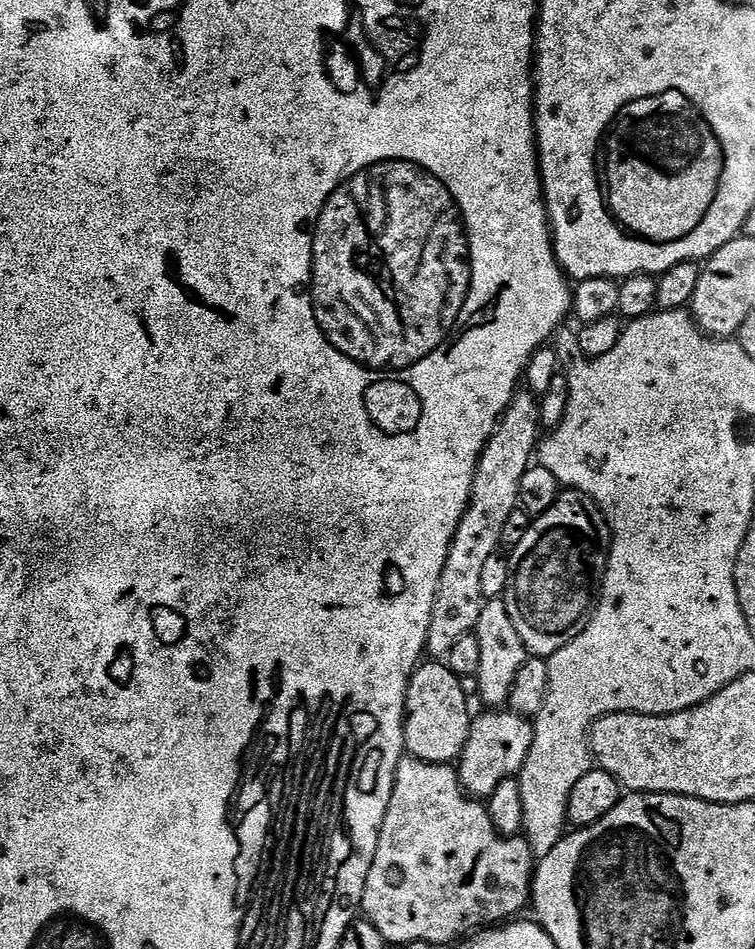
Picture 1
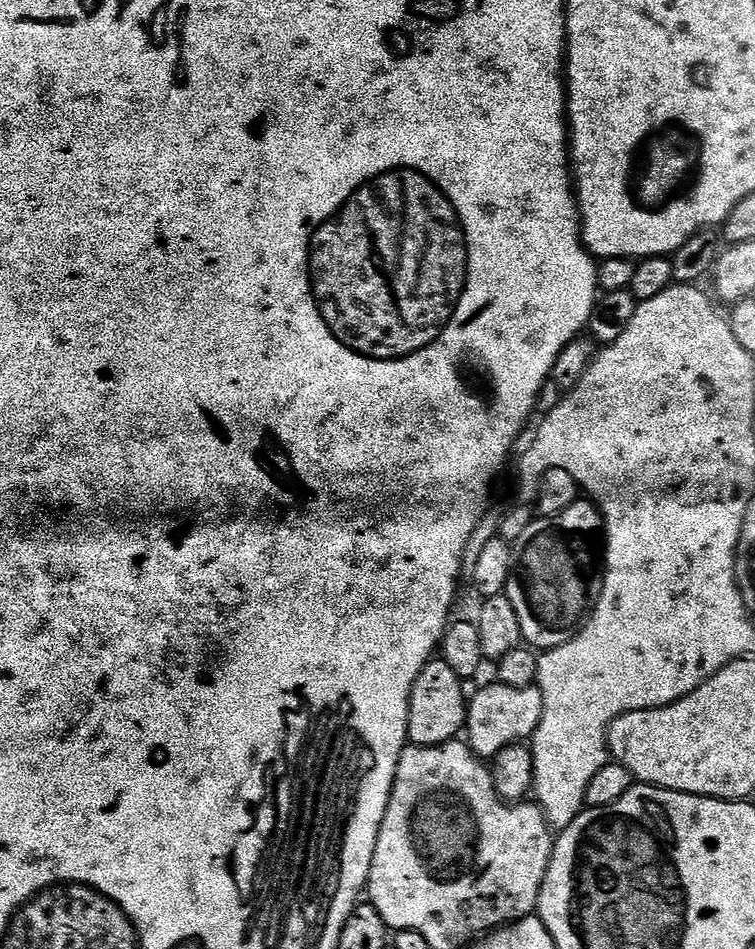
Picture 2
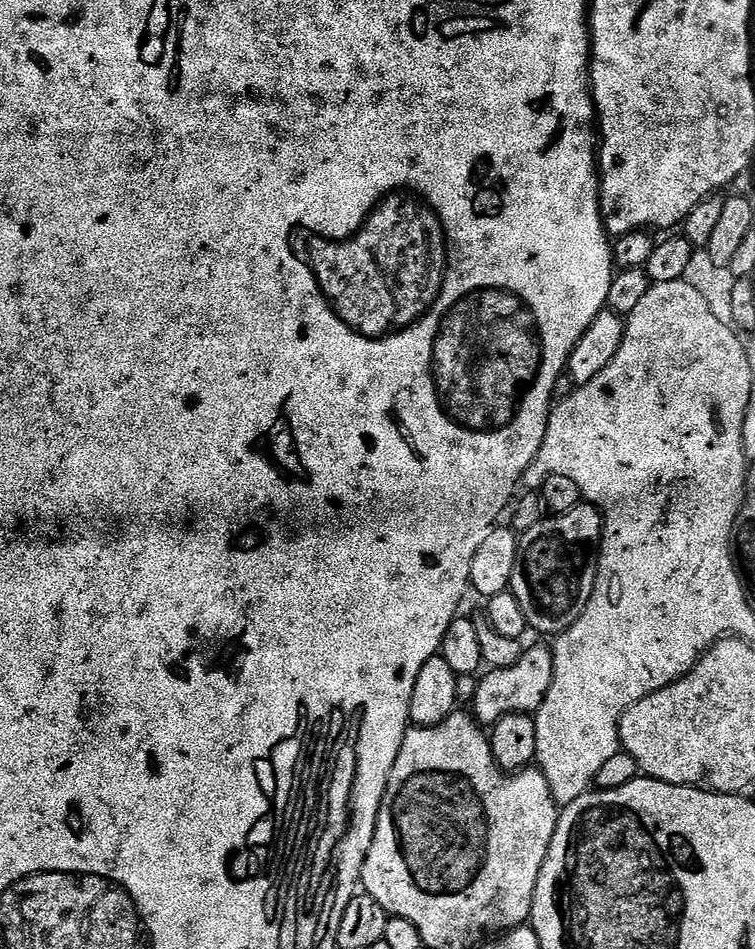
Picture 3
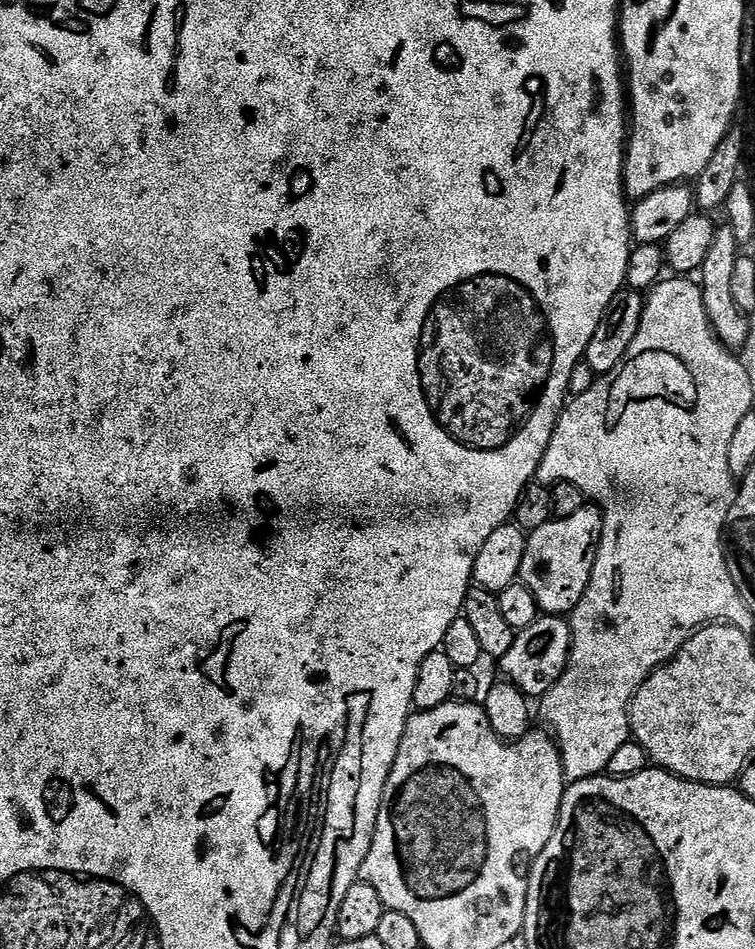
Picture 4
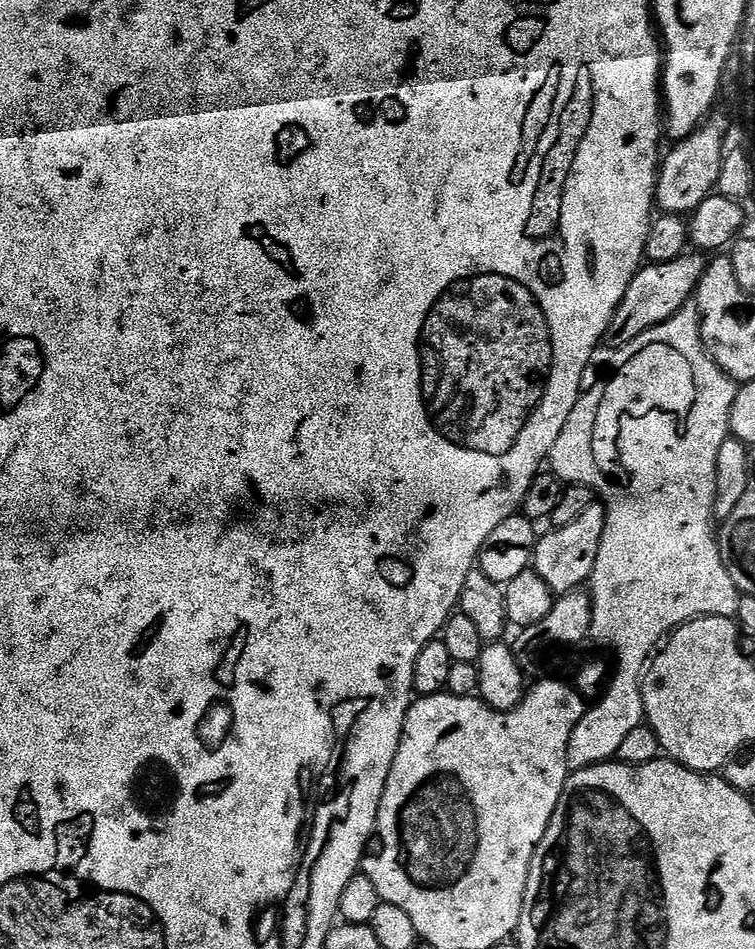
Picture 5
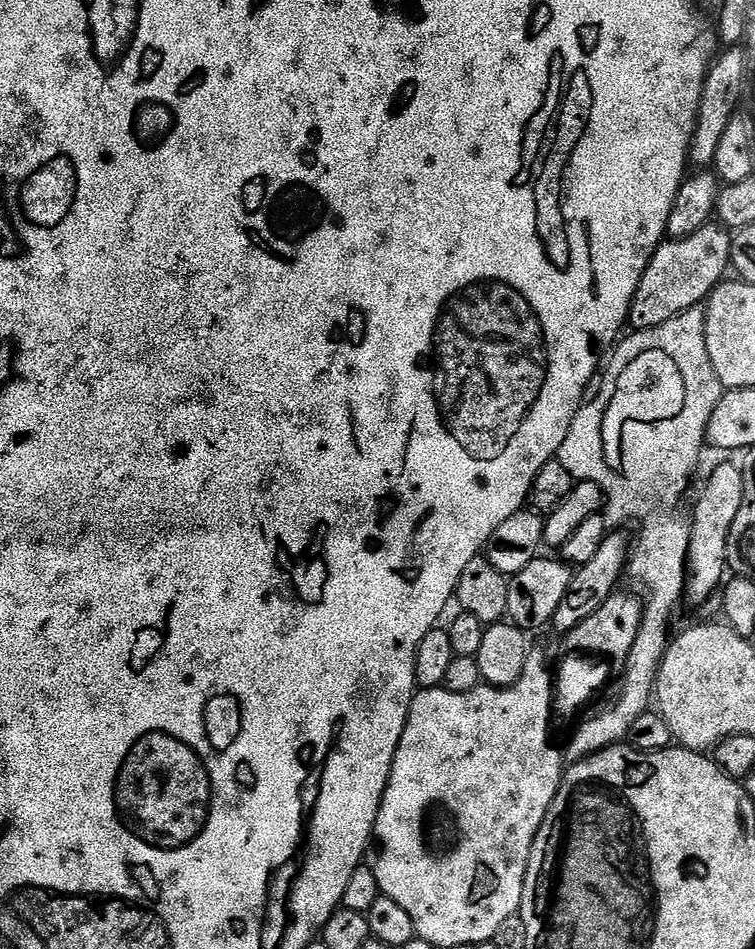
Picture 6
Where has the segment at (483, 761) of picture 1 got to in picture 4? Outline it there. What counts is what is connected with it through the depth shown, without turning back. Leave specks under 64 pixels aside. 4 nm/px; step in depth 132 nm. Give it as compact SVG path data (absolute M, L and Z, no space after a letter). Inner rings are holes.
M541 615L539 620L534 622L534 626L526 626L526 630L517 632L514 638L514 646L510 646L510 651L499 657L501 677L506 678L507 683L524 691L524 695L529 698L542 698L562 678L565 668L568 666L568 655L572 653L572 626L565 617Z

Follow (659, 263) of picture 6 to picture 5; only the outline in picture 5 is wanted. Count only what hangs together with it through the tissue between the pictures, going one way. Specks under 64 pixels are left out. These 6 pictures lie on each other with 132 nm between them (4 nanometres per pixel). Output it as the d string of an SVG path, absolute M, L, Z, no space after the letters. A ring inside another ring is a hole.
M685 254L677 260L661 264L645 263L630 282L614 318L610 318L603 343L609 344L612 350L622 349L634 342L638 334L646 334L646 330L650 330L655 324L674 318L674 314L678 314L678 310L682 310L695 297L696 287L700 285L705 267L705 257L700 254Z

